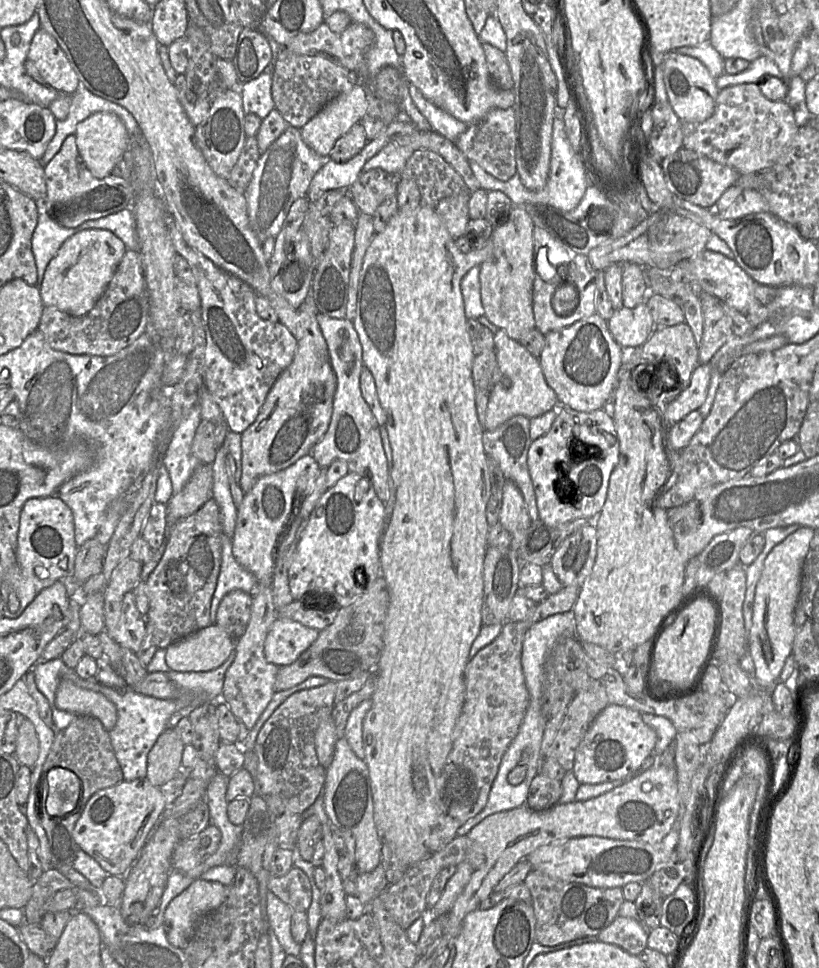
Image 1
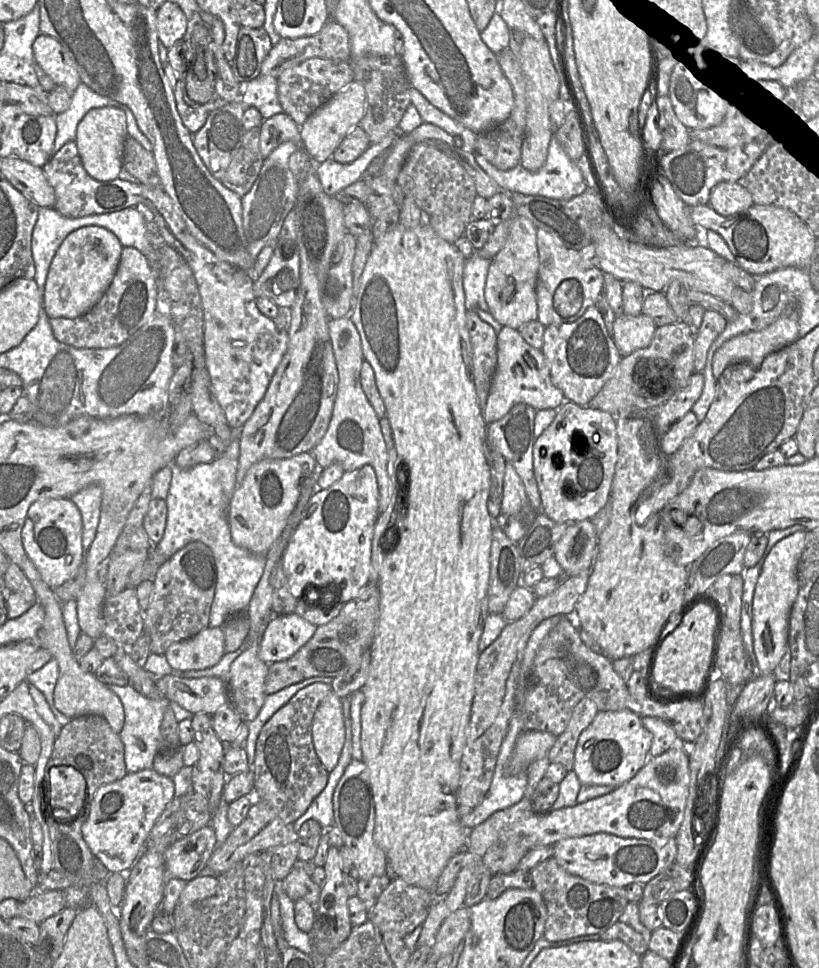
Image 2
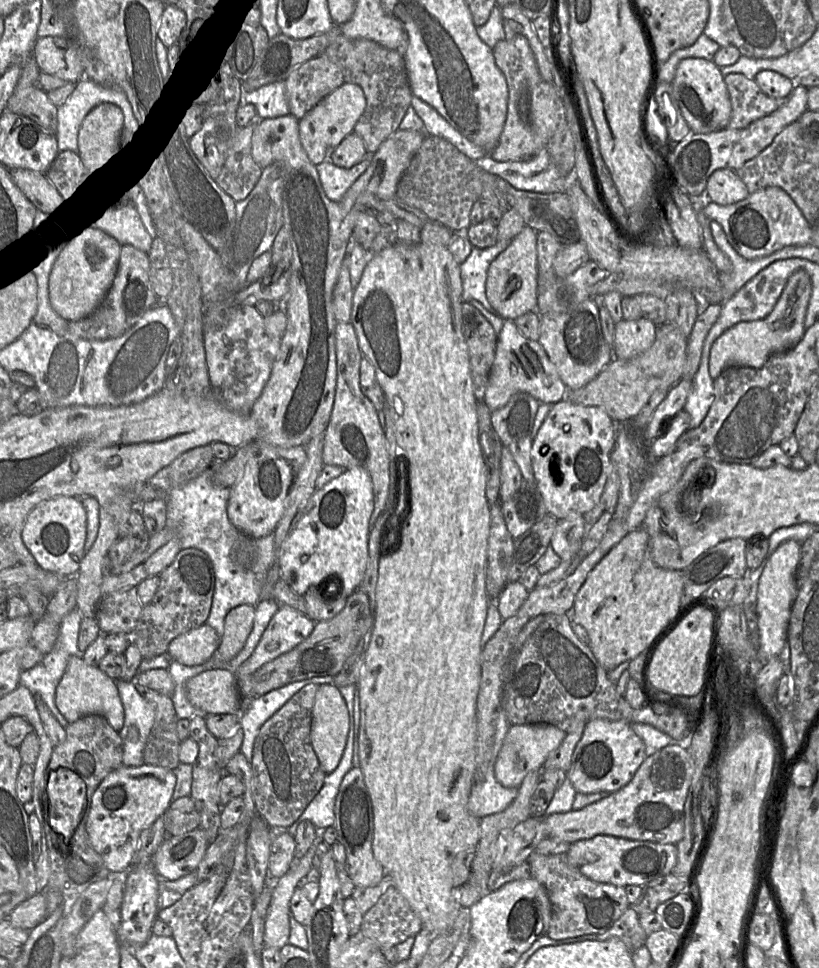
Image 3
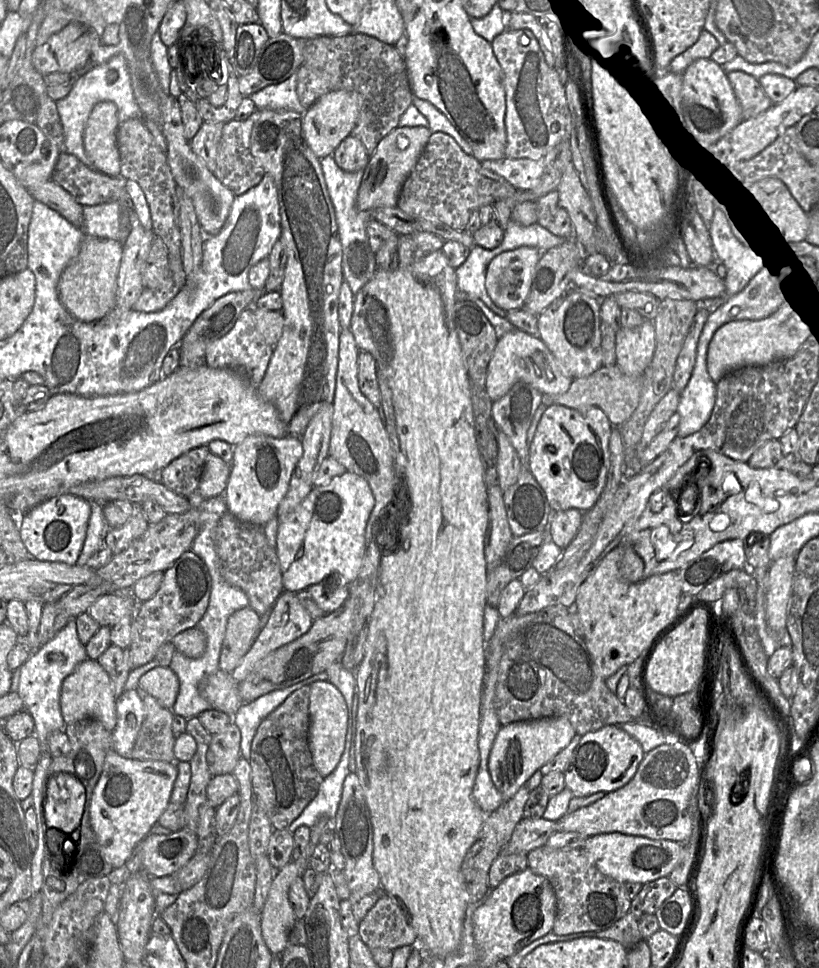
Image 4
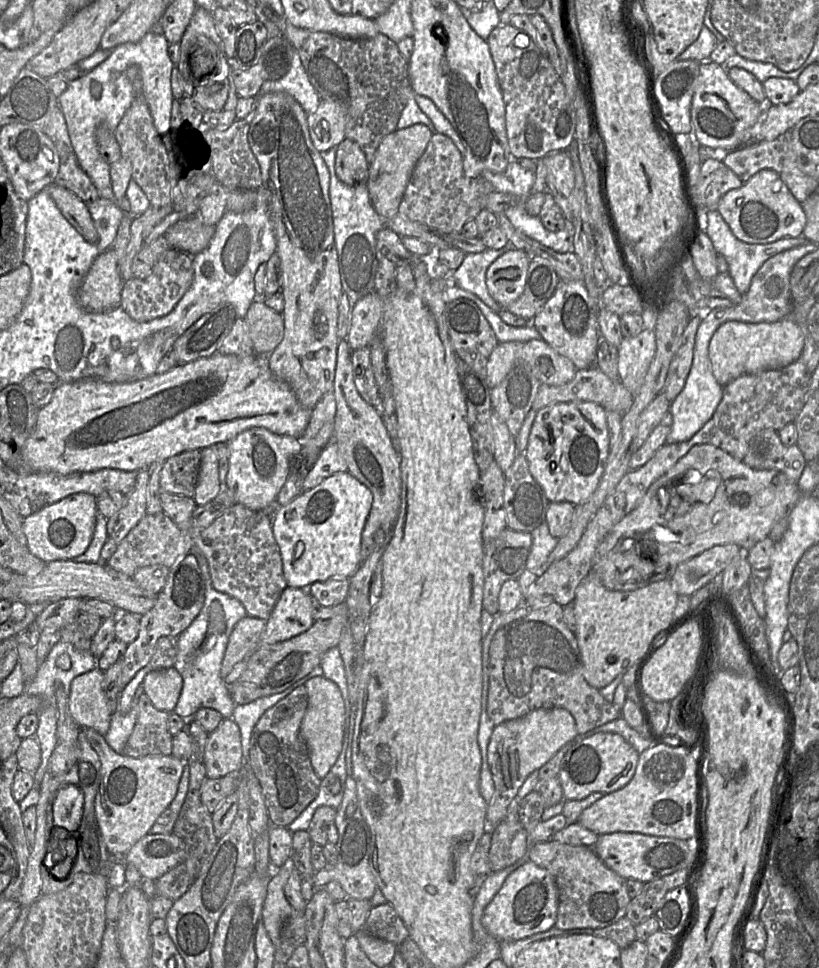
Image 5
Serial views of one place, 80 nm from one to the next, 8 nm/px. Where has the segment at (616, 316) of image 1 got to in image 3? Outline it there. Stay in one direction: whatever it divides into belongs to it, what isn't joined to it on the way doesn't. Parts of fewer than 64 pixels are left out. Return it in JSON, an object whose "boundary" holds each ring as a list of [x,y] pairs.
{"boundary":[[[641,317],[616,324],[613,355],[617,359],[630,359],[647,351],[654,343],[658,326]]]}

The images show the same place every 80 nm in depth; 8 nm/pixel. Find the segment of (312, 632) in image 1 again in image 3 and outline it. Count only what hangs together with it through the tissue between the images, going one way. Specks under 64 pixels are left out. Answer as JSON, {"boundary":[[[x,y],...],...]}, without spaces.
{"boundary":[[[279,604],[254,652],[239,666],[235,675],[253,675],[264,664],[303,642],[314,627],[315,622],[306,614]]]}

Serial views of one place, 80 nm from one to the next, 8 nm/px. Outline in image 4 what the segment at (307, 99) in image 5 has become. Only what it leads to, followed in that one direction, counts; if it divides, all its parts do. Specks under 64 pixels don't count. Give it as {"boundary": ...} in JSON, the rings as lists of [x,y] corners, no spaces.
{"boundary":[[[296,72],[282,83],[267,86],[260,91],[250,95],[250,99],[255,103],[256,110],[291,110],[300,114],[305,113],[297,93]]]}

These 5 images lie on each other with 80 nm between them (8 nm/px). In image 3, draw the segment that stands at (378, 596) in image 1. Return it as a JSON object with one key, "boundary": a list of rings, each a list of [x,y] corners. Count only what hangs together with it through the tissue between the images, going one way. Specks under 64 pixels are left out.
{"boundary":[[[357,589],[347,598],[346,605],[339,614],[330,620],[315,622],[315,627],[312,633],[303,642],[298,644],[291,651],[282,654],[276,659],[264,664],[253,673],[253,697],[263,696],[272,690],[281,688],[293,682],[299,682],[313,677],[336,676],[355,650],[360,639],[366,633],[370,633],[371,639],[371,630],[373,625],[374,612],[371,607],[369,598],[363,590]]]}

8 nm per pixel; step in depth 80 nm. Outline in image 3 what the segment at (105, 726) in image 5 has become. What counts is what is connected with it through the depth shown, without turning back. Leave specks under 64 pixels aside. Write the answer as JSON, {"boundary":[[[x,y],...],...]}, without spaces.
{"boundary":[[[72,656],[57,686],[55,703],[68,723],[86,715],[105,717],[112,728],[119,732],[124,725],[124,709],[116,687],[116,681],[107,676],[98,666],[87,664],[82,656]]]}

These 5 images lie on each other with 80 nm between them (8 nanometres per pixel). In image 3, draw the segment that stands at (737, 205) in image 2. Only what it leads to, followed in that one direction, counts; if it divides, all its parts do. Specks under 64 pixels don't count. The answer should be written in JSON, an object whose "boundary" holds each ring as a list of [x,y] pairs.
{"boundary":[[[722,168],[715,170],[709,177],[705,195],[709,201],[719,205],[730,205],[749,196],[746,185],[734,170]]]}

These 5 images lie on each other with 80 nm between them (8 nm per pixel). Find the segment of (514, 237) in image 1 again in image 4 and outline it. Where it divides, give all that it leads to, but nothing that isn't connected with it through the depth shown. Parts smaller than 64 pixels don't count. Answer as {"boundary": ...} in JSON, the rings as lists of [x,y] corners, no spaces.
{"boundary":[[[523,246],[503,252],[489,263],[486,290],[498,307],[506,311],[523,308],[541,255],[538,248]]]}

